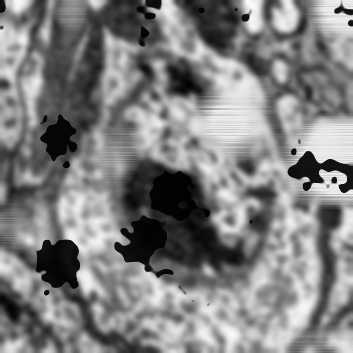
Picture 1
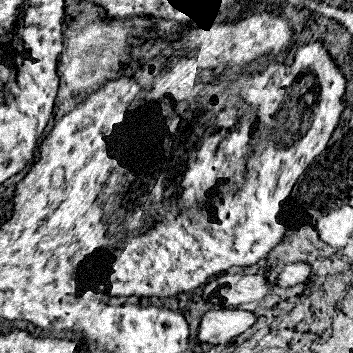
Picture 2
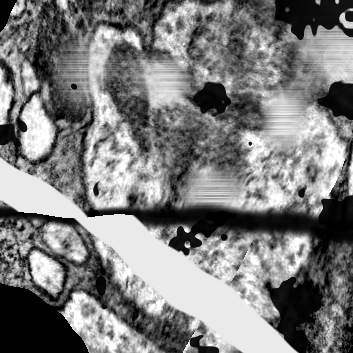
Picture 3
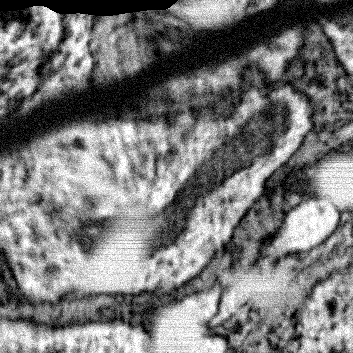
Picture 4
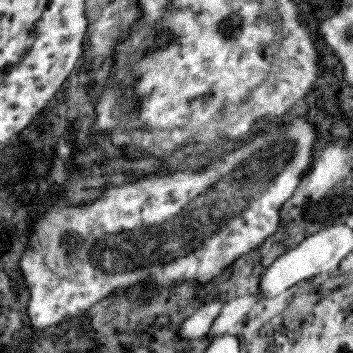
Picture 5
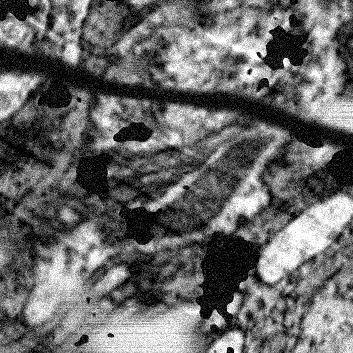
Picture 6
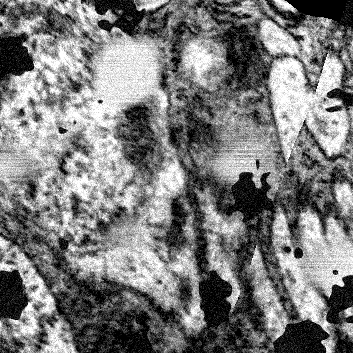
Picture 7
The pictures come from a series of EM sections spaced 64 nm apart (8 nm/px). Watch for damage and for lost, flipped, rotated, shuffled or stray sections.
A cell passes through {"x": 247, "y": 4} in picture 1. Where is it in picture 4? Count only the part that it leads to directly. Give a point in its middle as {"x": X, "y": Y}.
{"x": 314, "y": 221}

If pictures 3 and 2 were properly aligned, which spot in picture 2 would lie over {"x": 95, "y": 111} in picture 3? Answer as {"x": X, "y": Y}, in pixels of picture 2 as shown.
{"x": 288, "y": 183}

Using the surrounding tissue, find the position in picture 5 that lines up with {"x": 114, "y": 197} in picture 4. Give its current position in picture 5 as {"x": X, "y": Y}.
{"x": 112, "y": 212}

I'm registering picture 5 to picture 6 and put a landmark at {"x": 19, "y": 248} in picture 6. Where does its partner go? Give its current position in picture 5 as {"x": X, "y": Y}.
{"x": 24, "y": 270}

